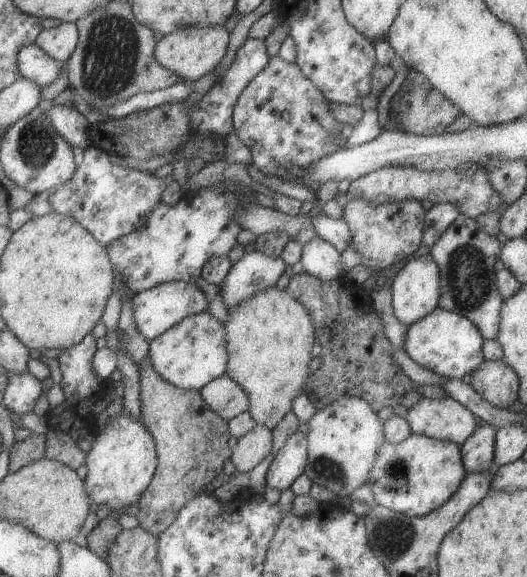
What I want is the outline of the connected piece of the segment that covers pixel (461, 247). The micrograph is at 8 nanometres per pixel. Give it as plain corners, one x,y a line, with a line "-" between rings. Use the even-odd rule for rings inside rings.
458,214
427,251
439,270
437,306
467,318
486,340
497,337
499,312
504,301
496,288
493,267
499,260
500,247
496,237
484,232
475,218

